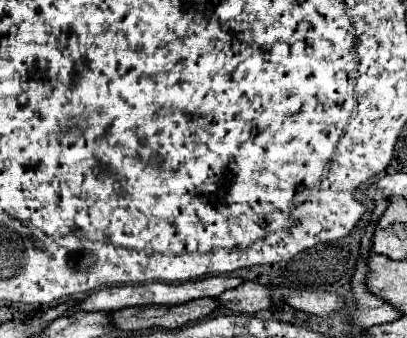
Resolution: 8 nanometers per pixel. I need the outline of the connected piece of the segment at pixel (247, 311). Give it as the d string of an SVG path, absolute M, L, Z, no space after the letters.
M244 281L234 291L224 291L224 295L218 297L216 301L220 303L220 307L230 309L234 313L244 313L244 315L254 315L258 311L266 311L274 307L270 289L254 281Z

